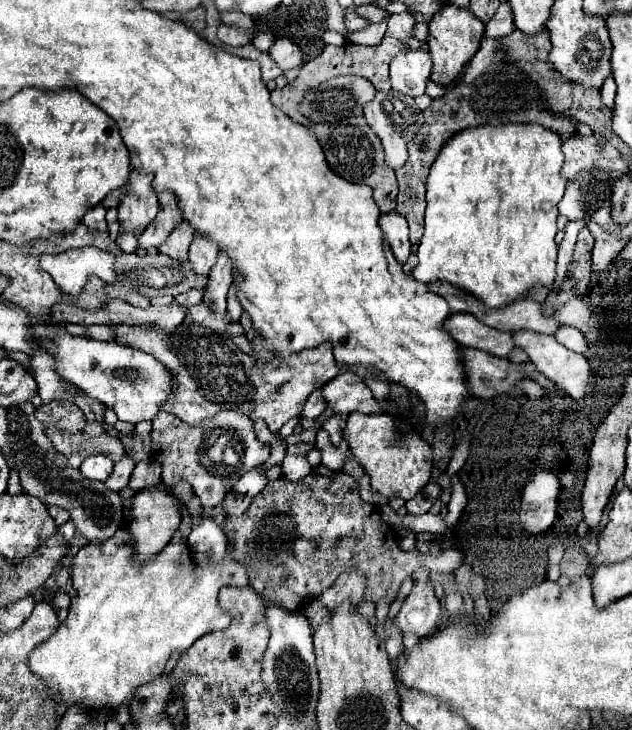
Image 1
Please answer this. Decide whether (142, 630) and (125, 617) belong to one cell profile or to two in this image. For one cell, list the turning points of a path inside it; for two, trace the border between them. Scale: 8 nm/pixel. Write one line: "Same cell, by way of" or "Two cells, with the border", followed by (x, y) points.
Same cell, by way of (134, 626)

